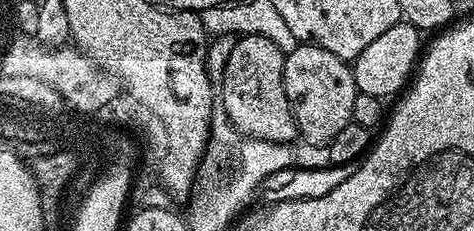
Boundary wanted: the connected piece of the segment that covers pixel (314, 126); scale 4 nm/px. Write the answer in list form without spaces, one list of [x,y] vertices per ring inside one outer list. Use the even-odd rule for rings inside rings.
[[[313,43],[296,46],[285,56],[283,81],[287,101],[297,122],[297,134],[311,146],[328,148],[329,142],[343,130],[343,125],[353,122],[351,104],[358,92],[356,79],[352,66],[335,53]]]

